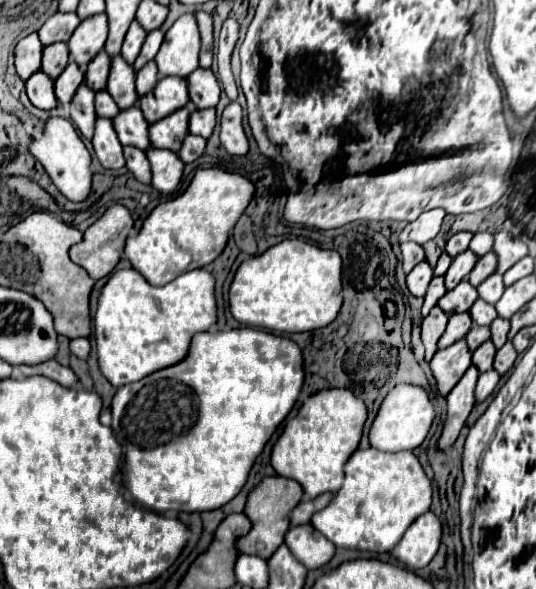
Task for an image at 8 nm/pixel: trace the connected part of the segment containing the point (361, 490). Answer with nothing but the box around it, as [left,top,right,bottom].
[311,448,433,552]

